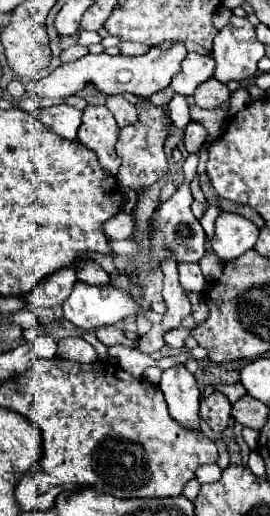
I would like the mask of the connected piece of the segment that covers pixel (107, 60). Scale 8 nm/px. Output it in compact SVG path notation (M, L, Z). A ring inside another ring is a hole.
M164 42L160 46L152 46L142 56L108 56L108 54L86 54L84 58L72 62L72 64L60 64L56 70L52 70L48 76L40 80L26 80L28 96L46 96L46 98L58 98L64 100L72 94L78 94L88 84L110 94L122 94L130 92L134 96L152 96L154 92L166 88L170 84L170 78L178 74L182 60L186 58L188 50L182 42Z

